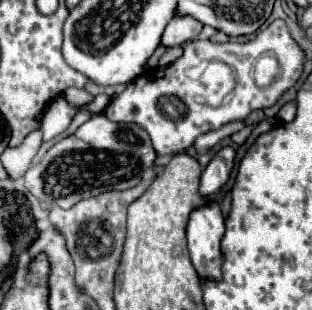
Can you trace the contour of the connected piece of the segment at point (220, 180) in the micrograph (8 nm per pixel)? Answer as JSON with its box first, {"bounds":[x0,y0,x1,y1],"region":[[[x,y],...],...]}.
{"bounds":[200,146,236,196],"region":[[[224,146],[216,152],[216,156],[204,168],[202,178],[200,178],[200,194],[202,196],[216,194],[226,184],[230,170],[234,166],[234,158],[236,158],[236,152],[232,146]]]}

